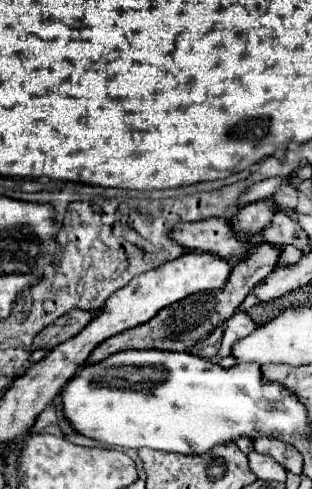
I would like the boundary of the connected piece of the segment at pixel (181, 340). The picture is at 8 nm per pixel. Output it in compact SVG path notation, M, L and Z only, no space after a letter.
M261 243L255 247L255 257L247 257L247 261L239 261L235 265L235 273L231 273L231 281L227 281L227 289L221 289L221 293L197 293L195 297L187 297L183 301L177 301L175 305L169 305L161 309L151 321L127 329L119 335L113 335L105 339L101 345L97 345L83 367L95 365L103 359L107 359L111 353L119 351L131 351L131 349L159 349L159 351L191 351L201 339L205 339L215 327L219 327L223 321L227 321L239 305L245 301L245 297L253 291L253 287L263 281L277 265L279 249L275 249L271 243Z

